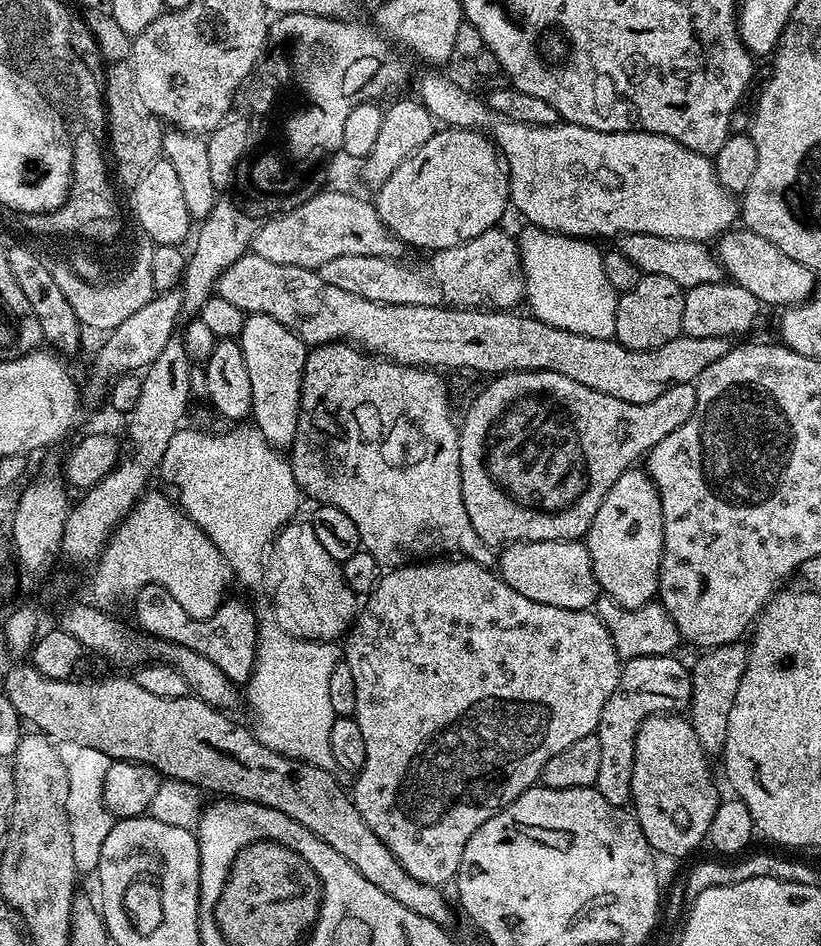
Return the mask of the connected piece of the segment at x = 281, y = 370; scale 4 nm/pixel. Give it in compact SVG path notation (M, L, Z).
M249 315L238 337L242 358L246 358L246 370L250 370L252 391L251 419L254 427L263 434L266 442L277 450L291 449L294 434L298 430L300 387L309 349L303 340L291 332L282 322L269 316Z

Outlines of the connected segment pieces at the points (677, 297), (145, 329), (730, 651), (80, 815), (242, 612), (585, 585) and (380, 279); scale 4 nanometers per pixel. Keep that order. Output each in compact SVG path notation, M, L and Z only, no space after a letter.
M662 274L641 275L638 286L634 286L617 299L614 339L630 350L654 350L681 336L685 291L685 288L678 286L678 282L662 278Z
M179 291L162 292L152 297L142 310L130 314L122 326L103 337L104 345L96 352L96 372L100 376L115 378L121 374L136 374L148 367L162 354L166 342L174 338L176 319L182 316L182 296Z
M737 642L710 648L699 653L700 657L696 660L696 665L691 665L692 673L692 701L686 709L687 719L692 721L694 734L698 734L698 742L704 748L705 753L723 753L724 743L726 742L726 730L730 726L730 706L734 706L734 694L738 694L738 682L742 682L742 674L748 665L748 644Z
M89 748L71 749L72 757L67 757L68 789L66 790L66 810L70 822L70 843L74 845L74 862L77 873L95 873L100 855L102 854L102 842L106 842L106 834L110 834L114 823L112 813L106 810L102 802L102 782L106 776L106 770L110 770L112 759L102 750L90 750Z
M147 584L131 597L132 612L136 615L135 627L149 636L168 640L171 644L181 644L214 662L226 678L240 686L252 675L252 666L256 663L256 642L258 639L258 619L240 600L225 599L205 620L195 620L172 600L166 586Z
M580 540L515 541L498 556L498 574L518 594L534 598L546 606L562 606L562 610L591 609L596 603L598 585L590 562L587 543Z
M499 227L478 234L465 244L442 248L431 253L432 265L424 276L407 268L399 259L386 257L338 257L320 266L320 277L338 290L350 290L358 298L398 306L451 306L453 308L480 308L491 306L496 310L512 310L525 299L524 271L520 265L520 246Z

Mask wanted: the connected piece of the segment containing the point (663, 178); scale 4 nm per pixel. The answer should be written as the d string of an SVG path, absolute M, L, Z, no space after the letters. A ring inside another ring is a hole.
M428 71L432 72L426 73L420 80L419 102L426 106L426 110L430 110L430 114L441 125L451 126L453 128L487 129L502 157L503 163L506 165L508 195L510 197L511 207L513 209L517 208L528 219L527 223L529 225L544 228L547 232L558 232L562 236L574 236L577 238L597 238L596 236L615 238L625 236L628 232L633 232L634 234L658 234L662 238L686 238L687 240L712 242L729 231L735 225L732 223L737 223L740 215L740 206L737 197L733 193L727 192L722 186L722 182L718 182L716 165L709 157L698 154L694 150L690 150L670 138L659 136L658 134L650 134L649 132L603 132L602 130L590 130L586 126L578 126L577 124L569 124L567 122L539 124L538 126L530 126L526 122L514 122L510 118L500 116L497 112L491 111L481 97L479 100L474 93L467 92L462 85L455 84L448 76L443 76L440 73L443 71Z

